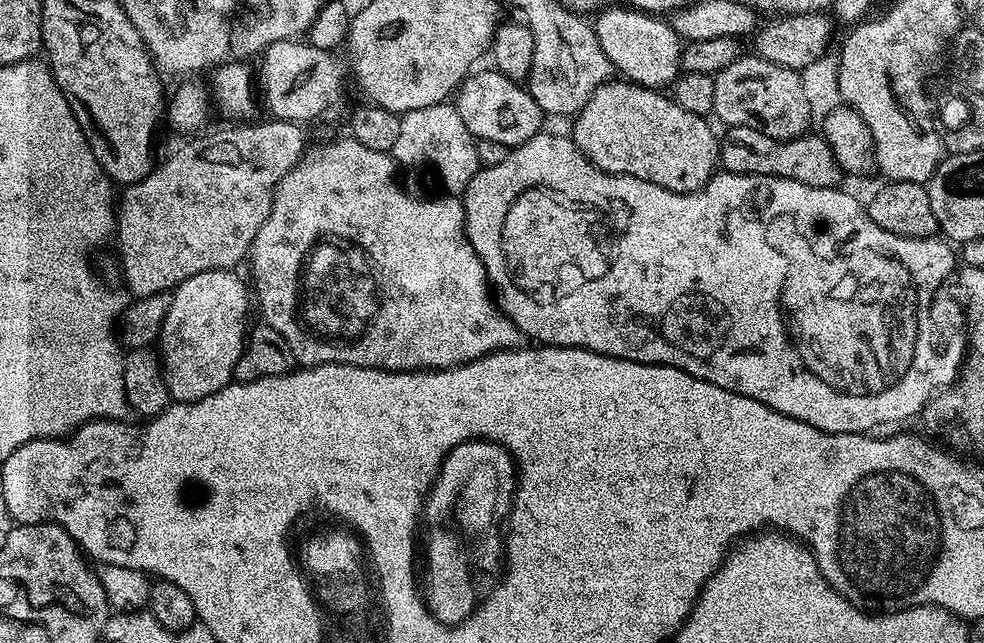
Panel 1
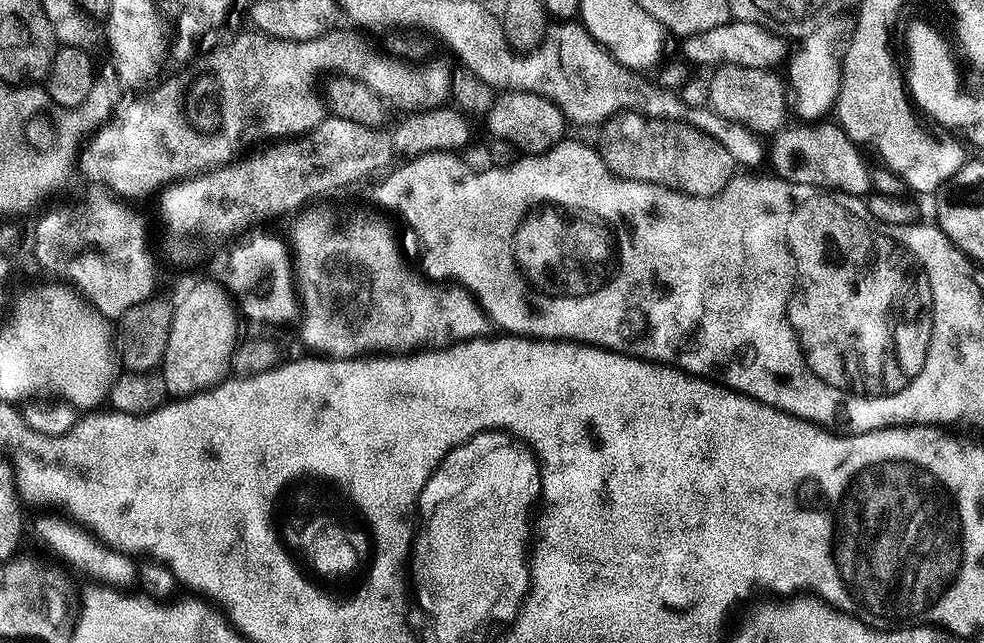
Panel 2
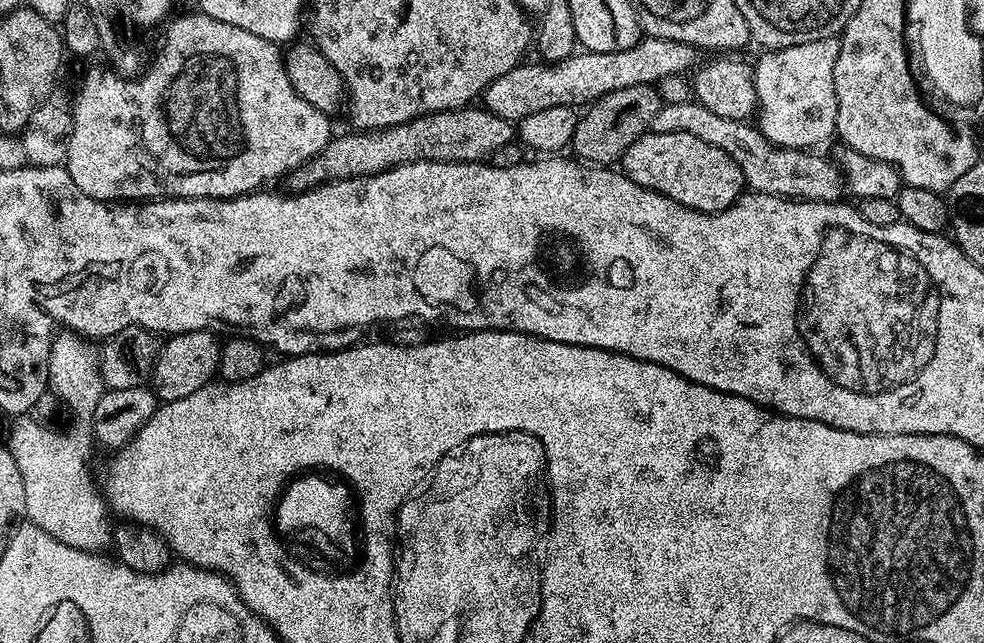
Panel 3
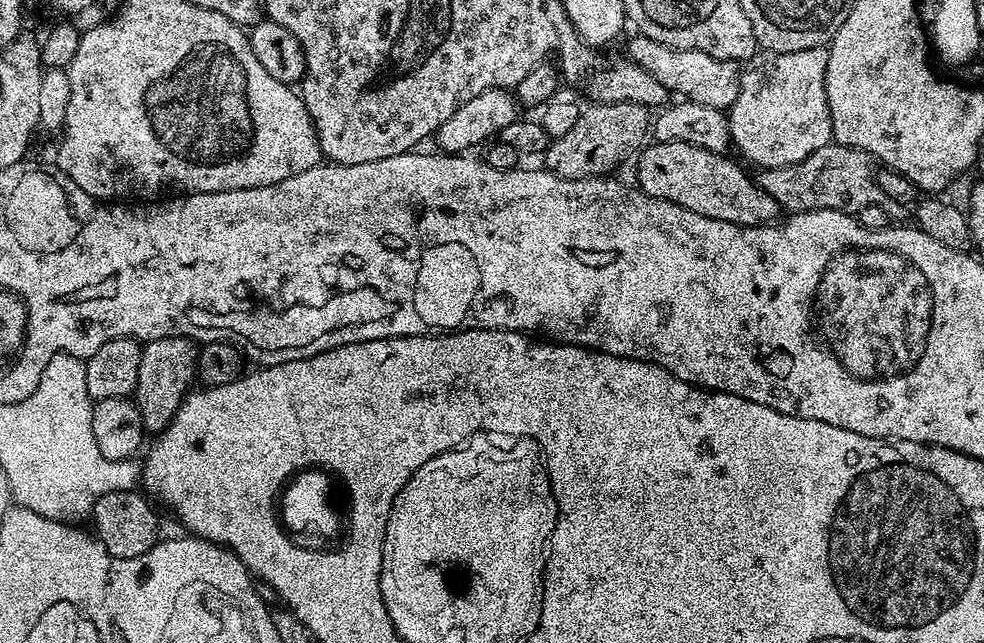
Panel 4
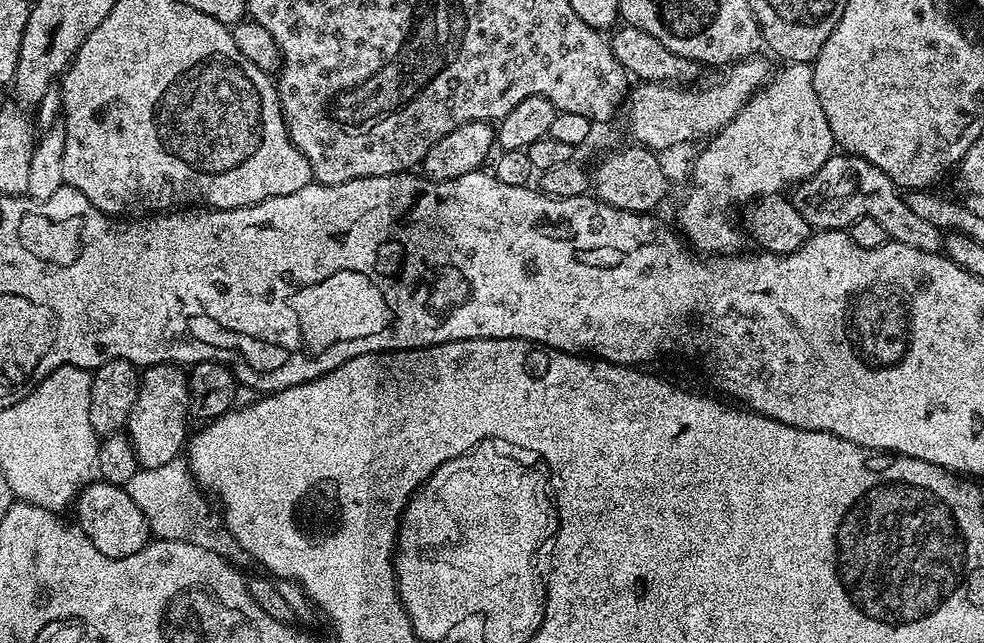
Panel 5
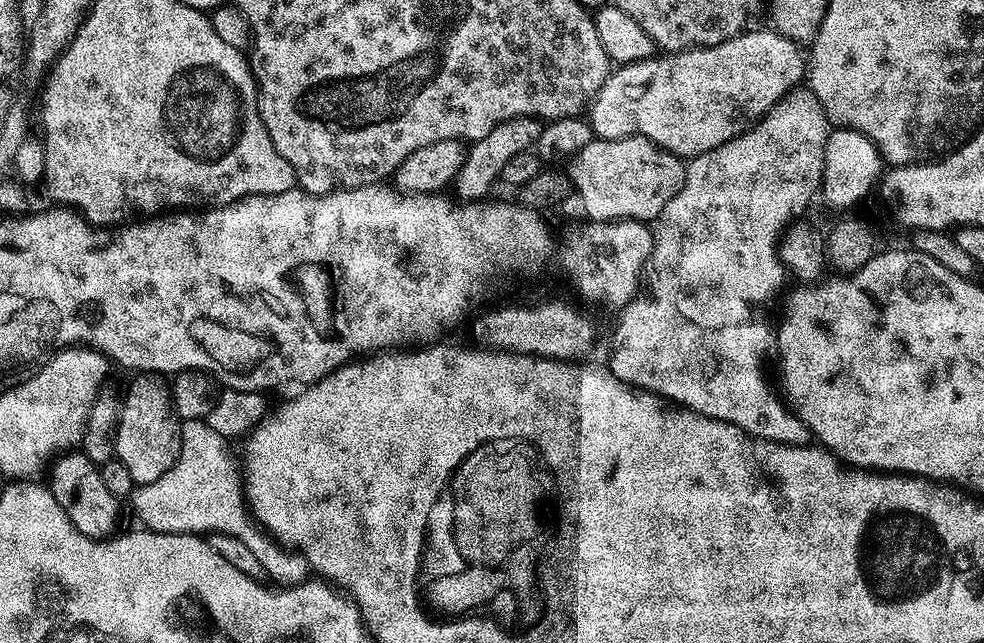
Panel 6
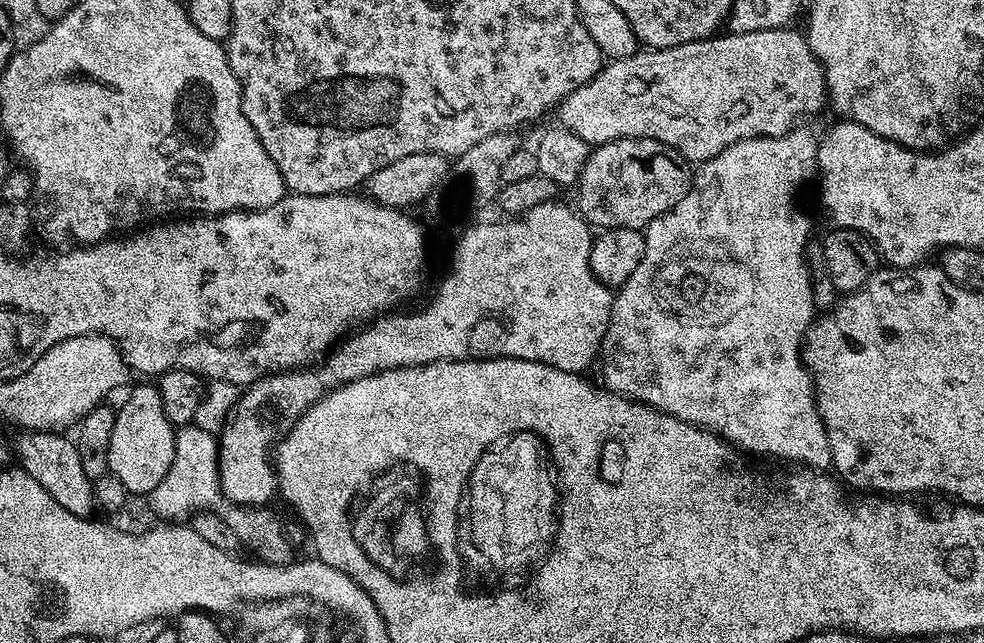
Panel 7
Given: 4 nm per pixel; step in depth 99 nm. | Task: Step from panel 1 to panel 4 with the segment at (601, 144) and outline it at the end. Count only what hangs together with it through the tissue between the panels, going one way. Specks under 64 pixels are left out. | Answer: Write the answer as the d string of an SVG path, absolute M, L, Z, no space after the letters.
M675 138L660 143L664 144L649 143L635 161L635 164L637 163L637 182L635 181L635 183L638 185L639 191L645 192L647 196L677 204L686 210L694 210L694 214L702 214L706 218L714 218L731 224L742 224L746 228L773 223L777 219L775 216L781 215L780 204L774 202L774 198L770 198L770 194L766 194L766 190L762 190L759 183L753 177L751 180L734 161L727 160L729 158L727 155L711 152Z

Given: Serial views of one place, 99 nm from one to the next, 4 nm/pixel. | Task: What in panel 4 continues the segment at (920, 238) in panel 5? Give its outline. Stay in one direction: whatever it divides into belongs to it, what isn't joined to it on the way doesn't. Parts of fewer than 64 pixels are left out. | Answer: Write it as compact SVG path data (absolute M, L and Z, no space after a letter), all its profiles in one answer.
M830 142L817 152L811 152L798 164L763 169L759 173L758 183L766 194L770 194L770 198L774 198L774 202L780 204L781 209L789 213L838 211L847 216L856 216L866 210L866 206L885 203L877 173L877 165L870 153Z

